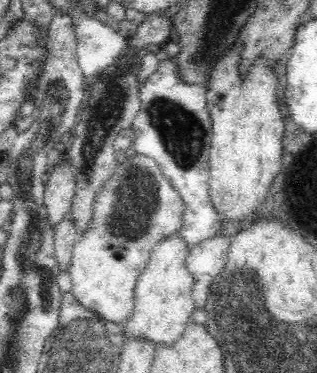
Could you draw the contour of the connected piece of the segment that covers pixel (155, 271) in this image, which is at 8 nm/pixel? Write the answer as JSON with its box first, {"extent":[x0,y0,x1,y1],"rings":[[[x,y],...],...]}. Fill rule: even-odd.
{"extent":[120,234,195,345],"rings":[[[177,234],[167,237],[151,251],[147,267],[137,276],[134,285],[134,308],[120,325],[123,338],[139,337],[157,345],[172,345],[190,324],[195,311],[191,297],[194,278],[187,271],[186,259],[190,251]]]}

